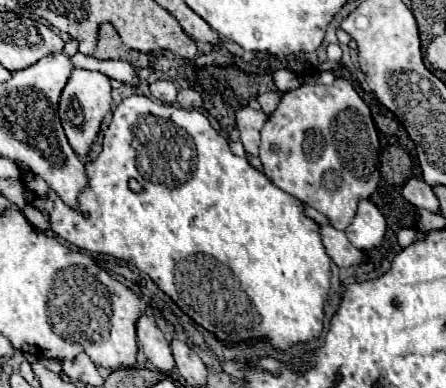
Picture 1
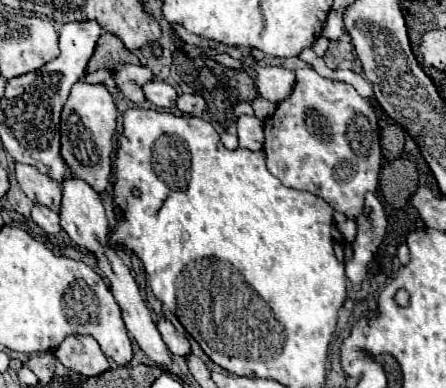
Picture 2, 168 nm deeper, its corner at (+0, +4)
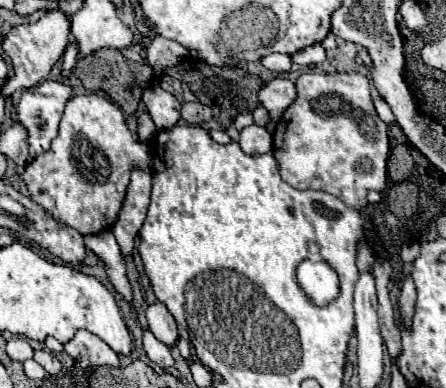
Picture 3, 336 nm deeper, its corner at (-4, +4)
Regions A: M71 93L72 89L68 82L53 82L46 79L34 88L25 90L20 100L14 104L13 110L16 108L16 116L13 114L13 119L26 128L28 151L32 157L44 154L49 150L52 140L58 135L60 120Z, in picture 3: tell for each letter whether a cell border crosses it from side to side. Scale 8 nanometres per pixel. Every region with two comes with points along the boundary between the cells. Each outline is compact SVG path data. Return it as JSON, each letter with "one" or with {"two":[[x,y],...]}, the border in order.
{"A":"one"}

